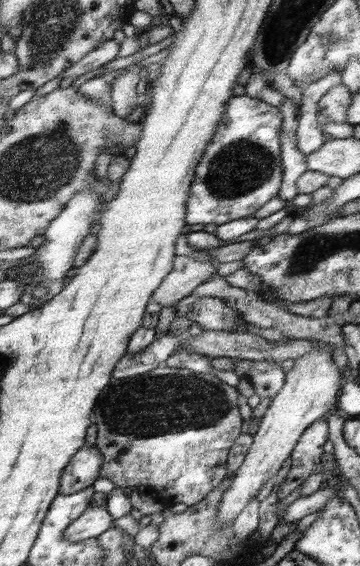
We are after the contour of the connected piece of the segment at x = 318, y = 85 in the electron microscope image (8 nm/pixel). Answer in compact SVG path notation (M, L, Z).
M333 70L324 78L319 78L311 85L307 85L303 90L300 105L300 126L296 134L299 149L303 154L314 153L325 143L324 130L317 120L318 102L327 94L329 89L341 82L340 72Z

